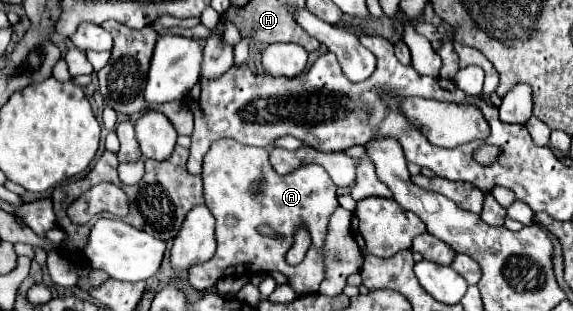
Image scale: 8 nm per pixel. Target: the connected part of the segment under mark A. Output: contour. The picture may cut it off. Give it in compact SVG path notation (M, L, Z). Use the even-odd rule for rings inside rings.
M219 139L211 145L203 159L203 189L205 205L217 219L215 255L189 269L187 281L195 289L209 289L221 277L227 275L253 275L279 271L289 279L289 287L295 295L317 293L323 281L323 259L321 245L327 235L327 223L331 211L337 207L337 187L327 177L327 171L319 165L301 165L289 175L279 175L269 163L267 149L249 147L237 143L235 139ZM253 181L263 181L263 197L253 197L249 185ZM267 225L275 231L275 237L259 233L259 227ZM297 225L305 225L311 233L311 247L299 265L289 265L285 253L293 243L293 231Z

